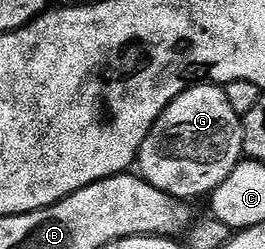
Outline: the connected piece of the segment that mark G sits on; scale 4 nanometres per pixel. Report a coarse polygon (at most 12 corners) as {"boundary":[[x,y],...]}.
{"boundary":[[225,88],[158,116],[137,172],[170,197],[213,193],[243,160]]}

